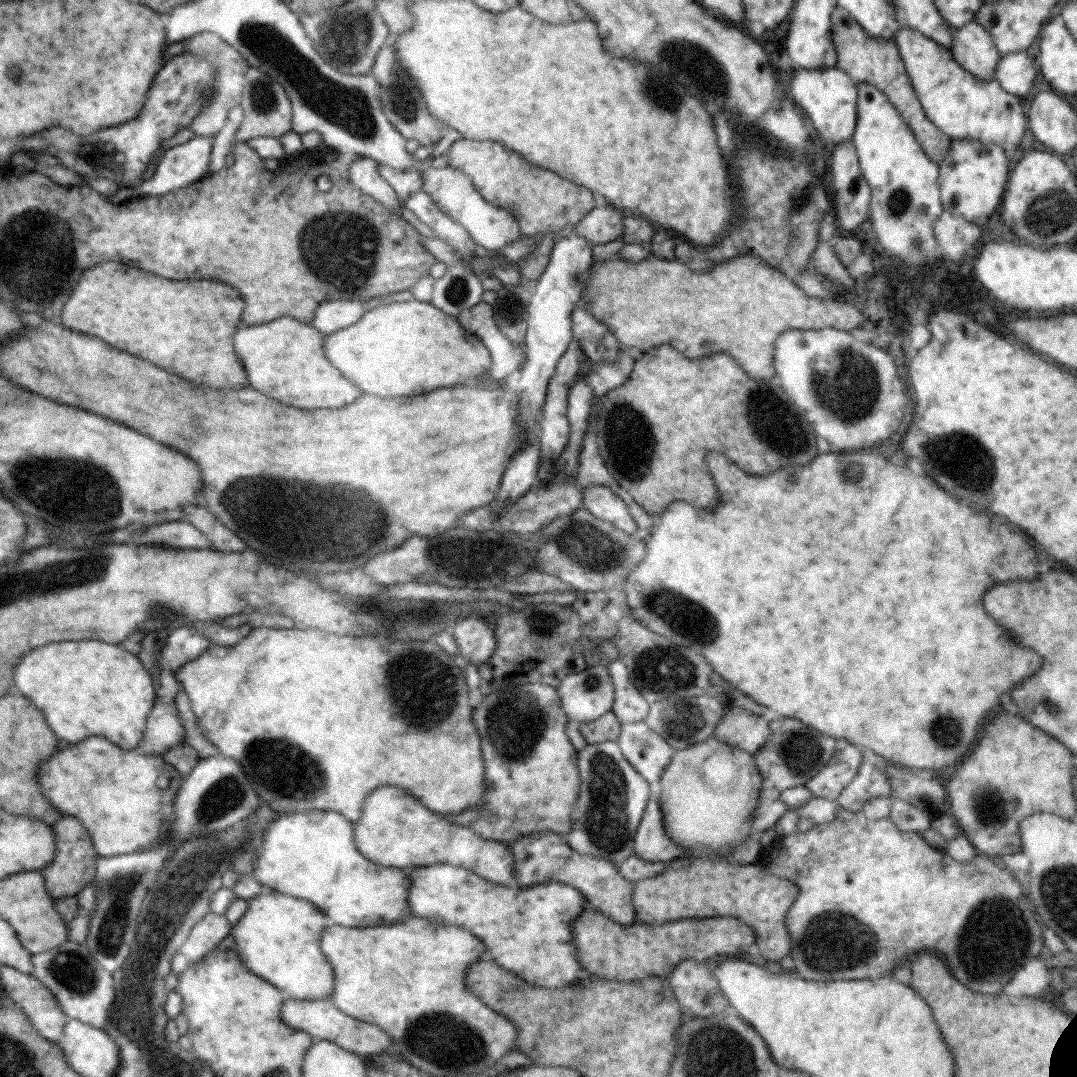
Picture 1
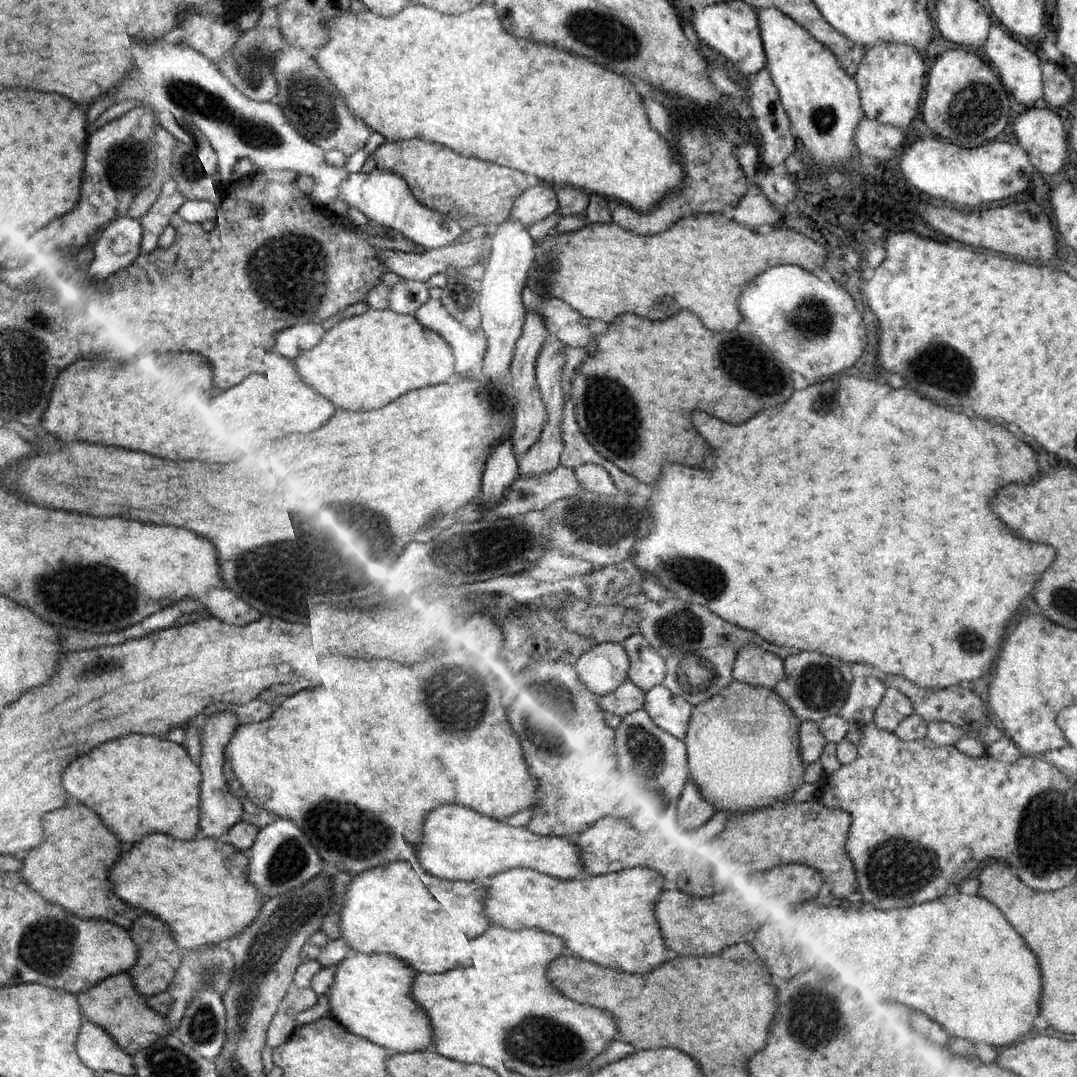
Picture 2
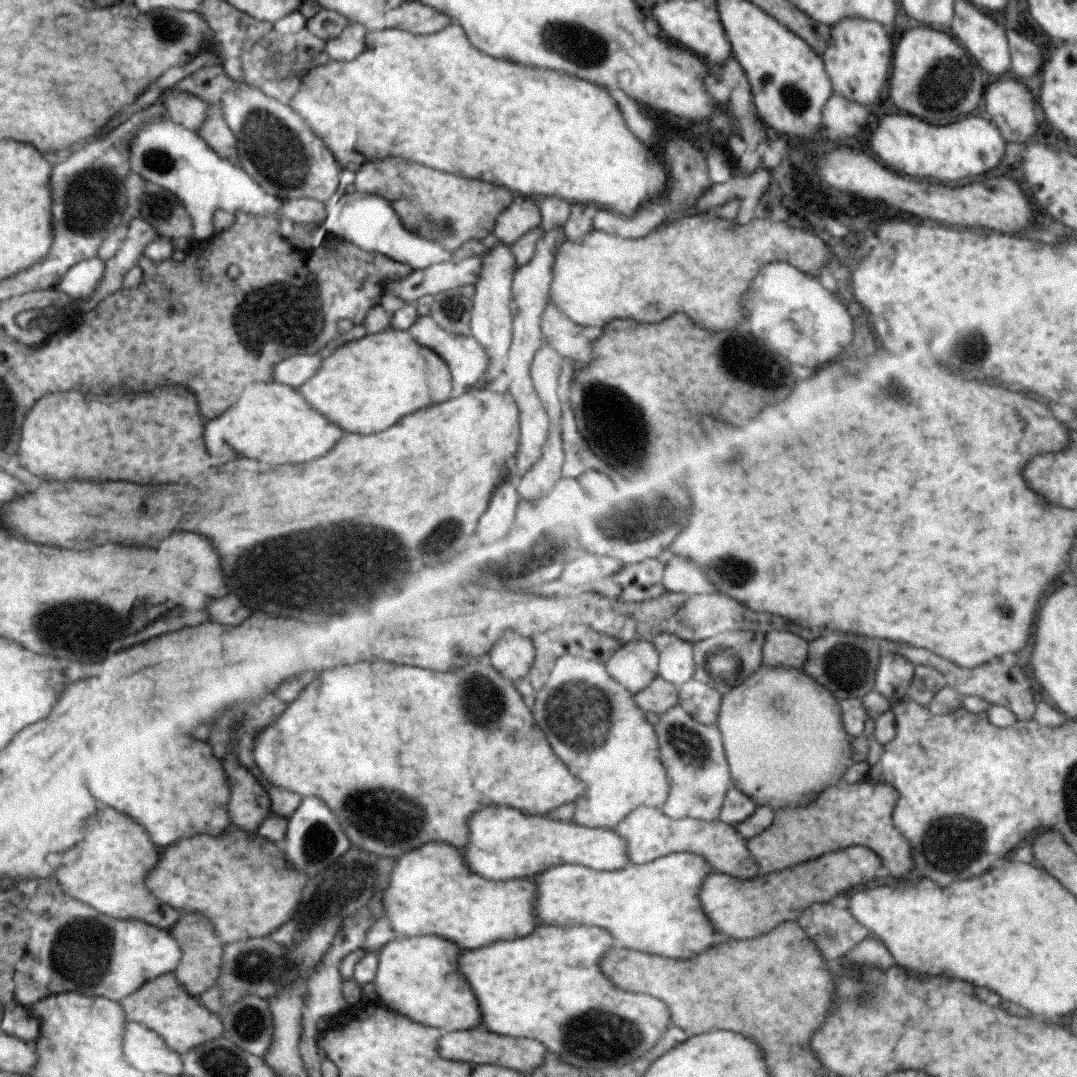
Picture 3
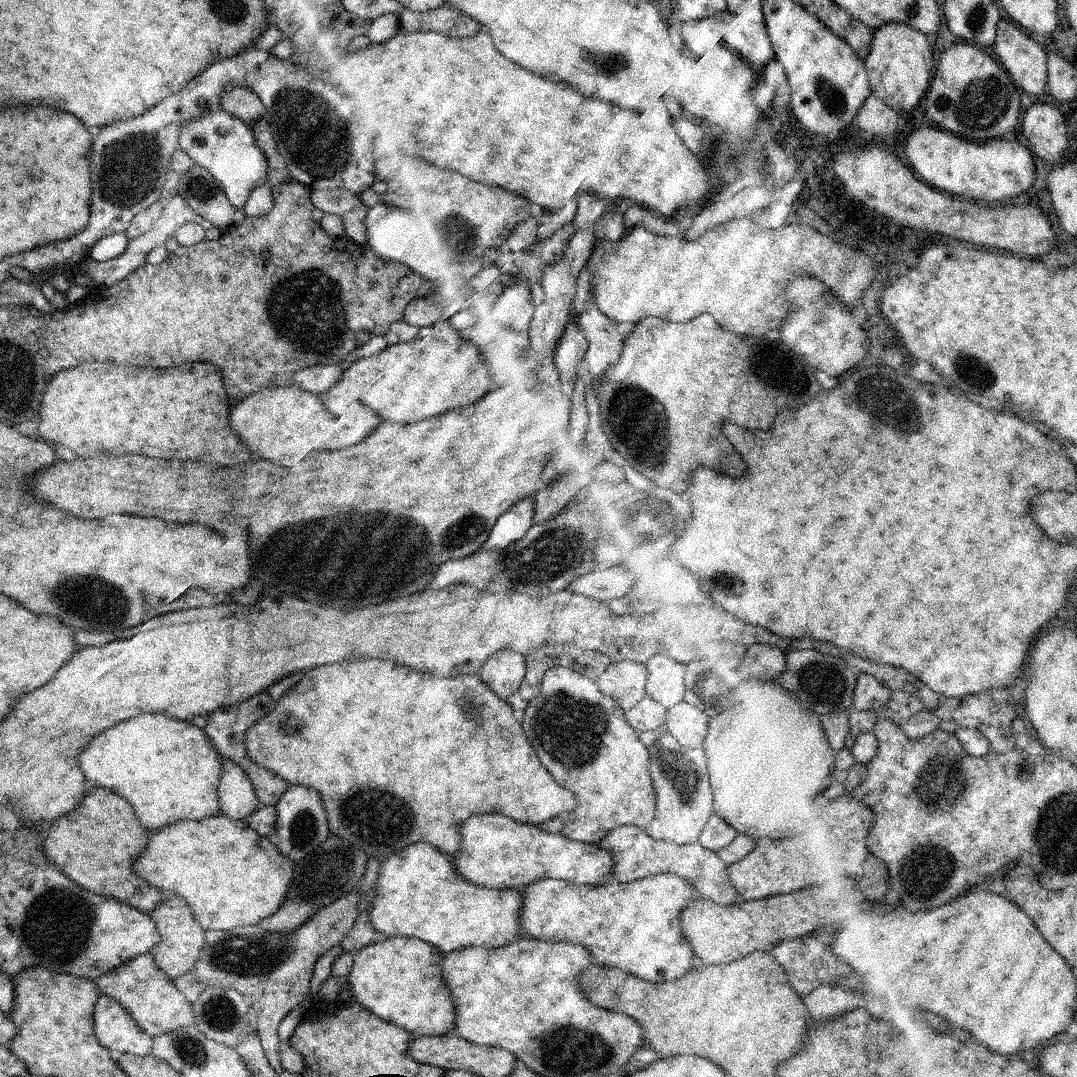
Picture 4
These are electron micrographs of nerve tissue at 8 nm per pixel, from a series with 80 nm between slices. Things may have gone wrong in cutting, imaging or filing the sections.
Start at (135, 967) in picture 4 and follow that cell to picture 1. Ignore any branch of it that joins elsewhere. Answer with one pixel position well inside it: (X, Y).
(22, 899)

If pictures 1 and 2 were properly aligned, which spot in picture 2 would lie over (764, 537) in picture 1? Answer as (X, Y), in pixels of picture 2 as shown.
(751, 480)

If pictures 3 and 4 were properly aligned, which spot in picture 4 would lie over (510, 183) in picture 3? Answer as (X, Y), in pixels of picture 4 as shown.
(526, 190)

